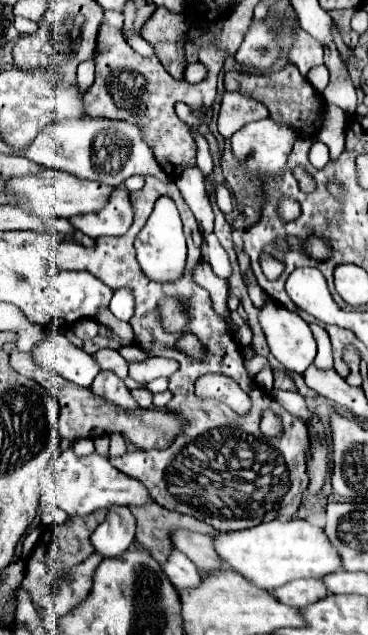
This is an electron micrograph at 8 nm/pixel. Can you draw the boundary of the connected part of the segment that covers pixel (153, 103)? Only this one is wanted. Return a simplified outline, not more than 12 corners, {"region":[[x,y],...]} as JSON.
{"region":[[105,20],[87,116],[137,124],[161,168],[195,164],[175,104],[211,104],[223,52],[203,50],[199,84],[169,82]]}

